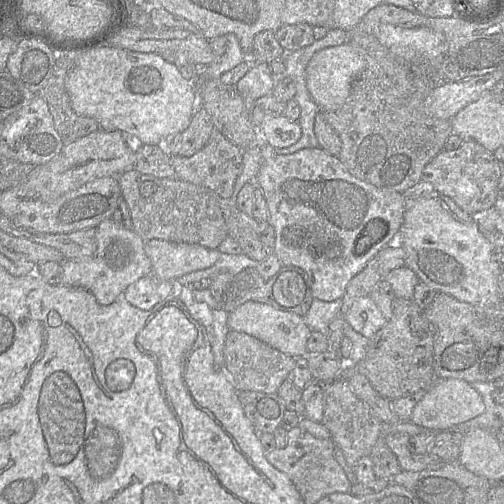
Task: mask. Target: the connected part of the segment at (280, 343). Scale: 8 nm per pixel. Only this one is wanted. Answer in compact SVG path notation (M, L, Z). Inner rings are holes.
M248 301L228 314L227 324L229 331L249 334L295 359L308 353L306 345L312 330L307 326L304 318L295 313L277 310L265 303Z

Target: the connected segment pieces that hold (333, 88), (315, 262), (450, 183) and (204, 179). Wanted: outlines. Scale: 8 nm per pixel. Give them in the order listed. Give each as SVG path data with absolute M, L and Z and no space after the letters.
M348 42L315 53L306 68L306 86L320 111L339 109L350 95L354 79L364 68L365 59Z
M321 147L301 149L293 154L273 155L263 161L255 178L255 183L264 193L268 206L268 223L275 231L275 245L270 252L277 256L282 267L293 266L302 269L309 279L312 296L325 302L342 299L349 281L361 272L367 263L379 252L385 247L391 246L393 236L398 232L403 222L406 201L408 199L402 193L380 189L373 184L355 177L345 168L337 156L329 154Z
M465 140L453 151L442 150L423 169L423 189L433 189L449 197L469 215L498 204L499 167L493 153L474 140Z
M214 129L208 143L201 150L190 157L171 155L170 161L176 178L208 188L220 198L228 199L233 194L235 182L242 171L243 150Z

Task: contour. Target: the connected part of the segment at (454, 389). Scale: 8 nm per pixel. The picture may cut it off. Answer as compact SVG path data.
M437 379L415 405L410 421L426 430L446 431L481 415L485 411L482 396L472 384L459 379Z

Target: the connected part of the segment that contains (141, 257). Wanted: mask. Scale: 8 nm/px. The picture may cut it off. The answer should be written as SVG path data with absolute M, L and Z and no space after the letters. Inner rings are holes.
M112 218L104 220L96 228L96 251L90 257L62 261L61 285L90 291L100 305L112 304L118 296L138 279L151 274L152 264L145 253L145 241L132 229L125 229Z

